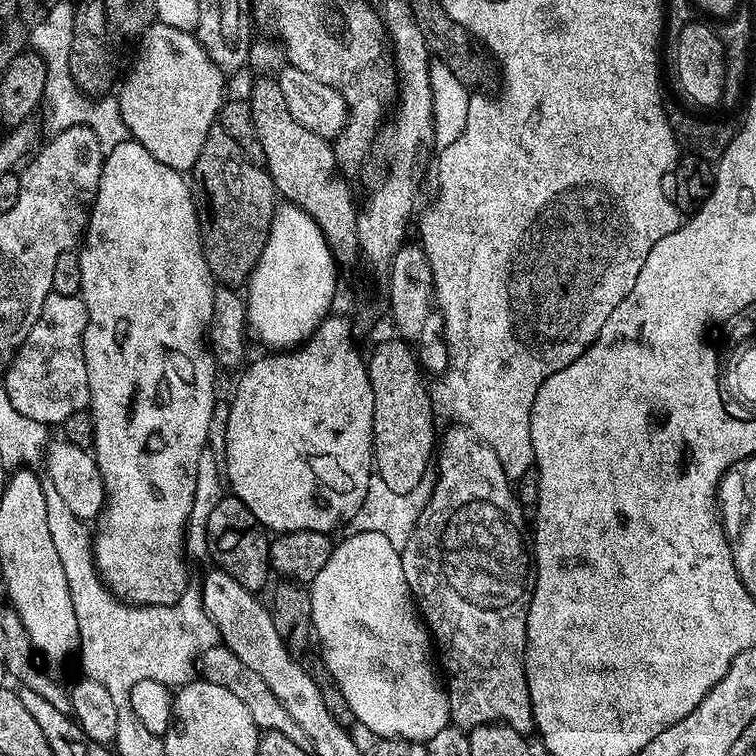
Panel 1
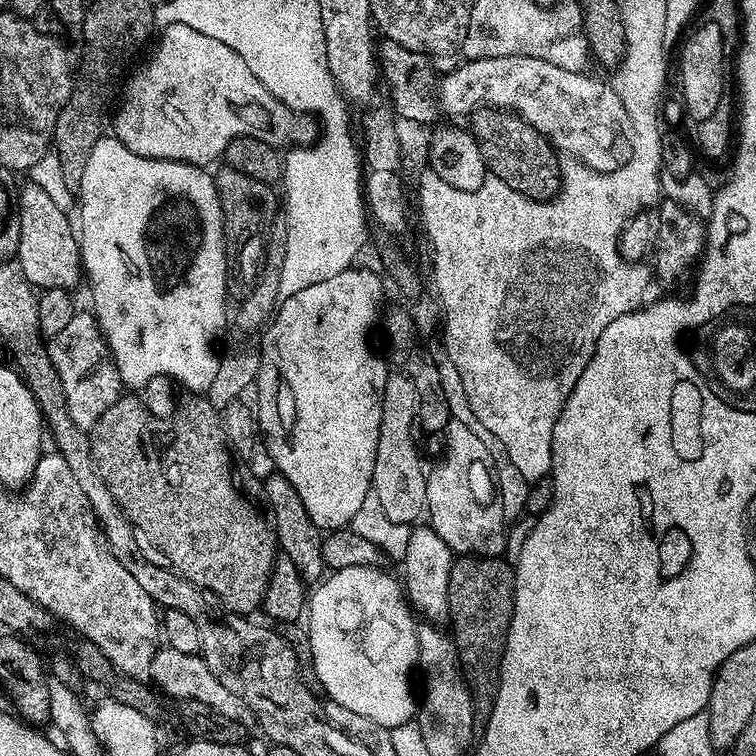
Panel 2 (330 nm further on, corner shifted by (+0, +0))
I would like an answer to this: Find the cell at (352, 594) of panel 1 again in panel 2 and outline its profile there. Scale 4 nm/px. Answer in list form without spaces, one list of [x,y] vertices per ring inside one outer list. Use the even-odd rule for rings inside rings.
[[[346,566],[346,570],[325,575],[311,589],[306,604],[306,627],[314,670],[324,687],[323,695],[338,702],[338,706],[346,706],[346,710],[354,710],[354,714],[362,714],[362,718],[370,718],[370,722],[378,722],[391,730],[409,723],[417,715],[418,700],[412,697],[411,676],[412,672],[414,676],[420,651],[416,637],[417,617],[406,599],[401,581],[384,570],[380,566]]]

